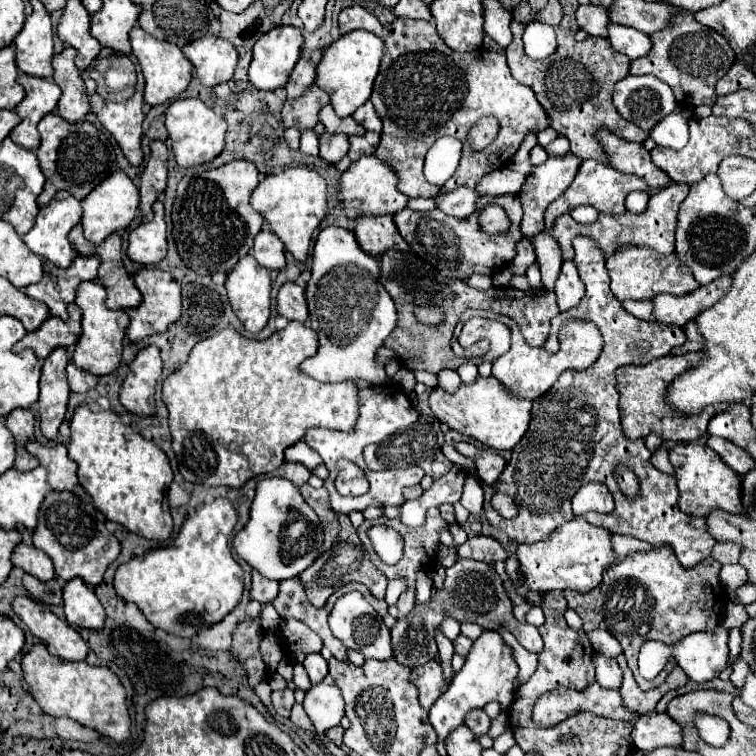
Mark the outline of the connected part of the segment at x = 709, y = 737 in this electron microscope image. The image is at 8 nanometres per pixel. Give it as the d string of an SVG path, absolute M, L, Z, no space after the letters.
M699 715L695 719L695 727L699 727L701 739L711 745L725 745L729 739L729 725L721 717Z

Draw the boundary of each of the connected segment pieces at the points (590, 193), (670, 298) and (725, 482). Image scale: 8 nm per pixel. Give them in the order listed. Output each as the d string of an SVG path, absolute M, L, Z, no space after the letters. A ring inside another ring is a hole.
M585 159L577 171L577 177L573 179L573 185L565 191L565 195L561 195L557 201L553 201L547 211L545 211L545 229L551 229L555 219L563 213L569 213L571 209L575 209L577 205L593 205L597 211L601 213L623 213L625 211L625 197L629 191L645 191L649 195L655 193L655 189L651 189L647 183L643 183L643 179L621 173L617 169L613 169L611 165L605 165L601 161L595 159Z
M721 277L709 285L701 285L691 295L675 297L669 293L659 293L651 299L653 317L659 323L671 321L673 327L683 327L687 321L695 319L699 313L703 313L705 309L715 305L727 293L729 285L731 285L731 277ZM677 321L683 321L683 323L677 323Z
M677 443L671 451L671 465L675 469L675 479L679 487L679 507L681 511L695 515L695 517L705 517L705 511L709 507L725 509L729 513L743 513L741 507L741 477L731 469L721 463L721 457L709 449L707 445L701 443Z

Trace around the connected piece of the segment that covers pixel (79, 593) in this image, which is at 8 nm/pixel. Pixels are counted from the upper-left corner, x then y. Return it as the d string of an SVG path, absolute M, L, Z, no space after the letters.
M71 579L63 587L63 601L67 609L67 623L71 627L85 627L99 631L105 625L105 609L95 591L81 579Z

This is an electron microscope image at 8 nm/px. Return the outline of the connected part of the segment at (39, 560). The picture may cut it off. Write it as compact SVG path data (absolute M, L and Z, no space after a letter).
M21 531L21 535L23 535L23 541L15 547L15 551L11 555L13 565L21 567L25 573L37 577L39 581L51 581L55 577L55 573L53 573L53 563L49 559L49 555L45 555L37 547L33 547L29 531Z

